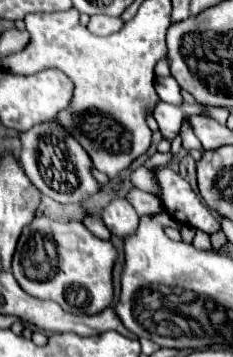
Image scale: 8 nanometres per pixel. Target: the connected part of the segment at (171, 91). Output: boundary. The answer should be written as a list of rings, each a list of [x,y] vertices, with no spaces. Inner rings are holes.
[[[165,77],[165,79],[157,79],[155,89],[159,93],[159,97],[171,105],[183,105],[183,97],[181,97],[181,87],[173,77]]]

